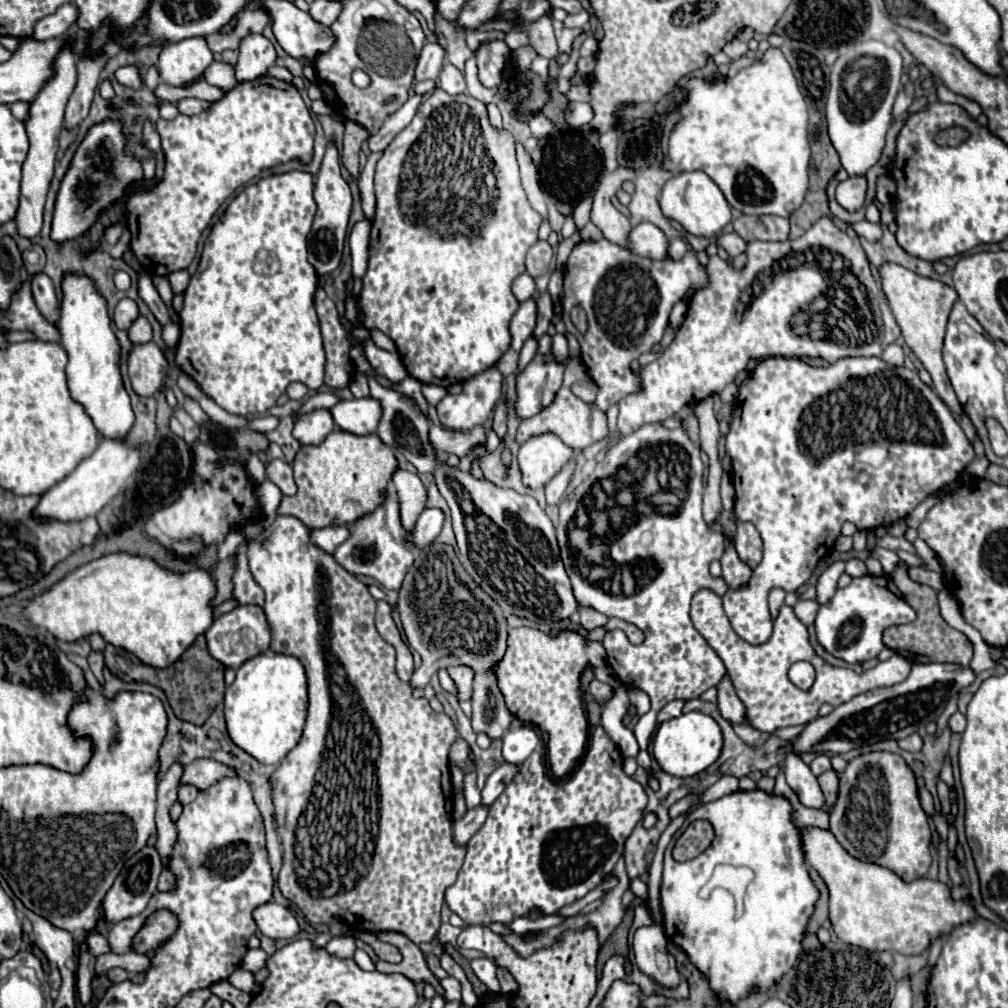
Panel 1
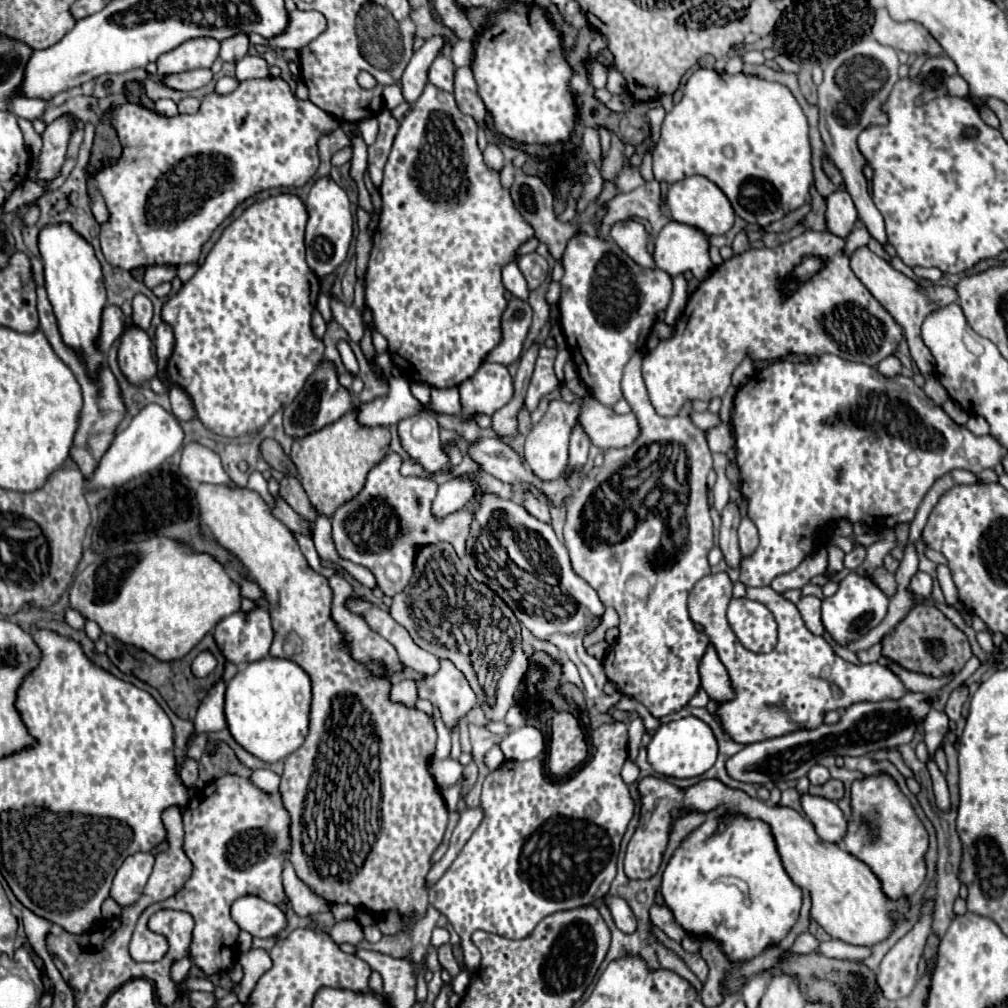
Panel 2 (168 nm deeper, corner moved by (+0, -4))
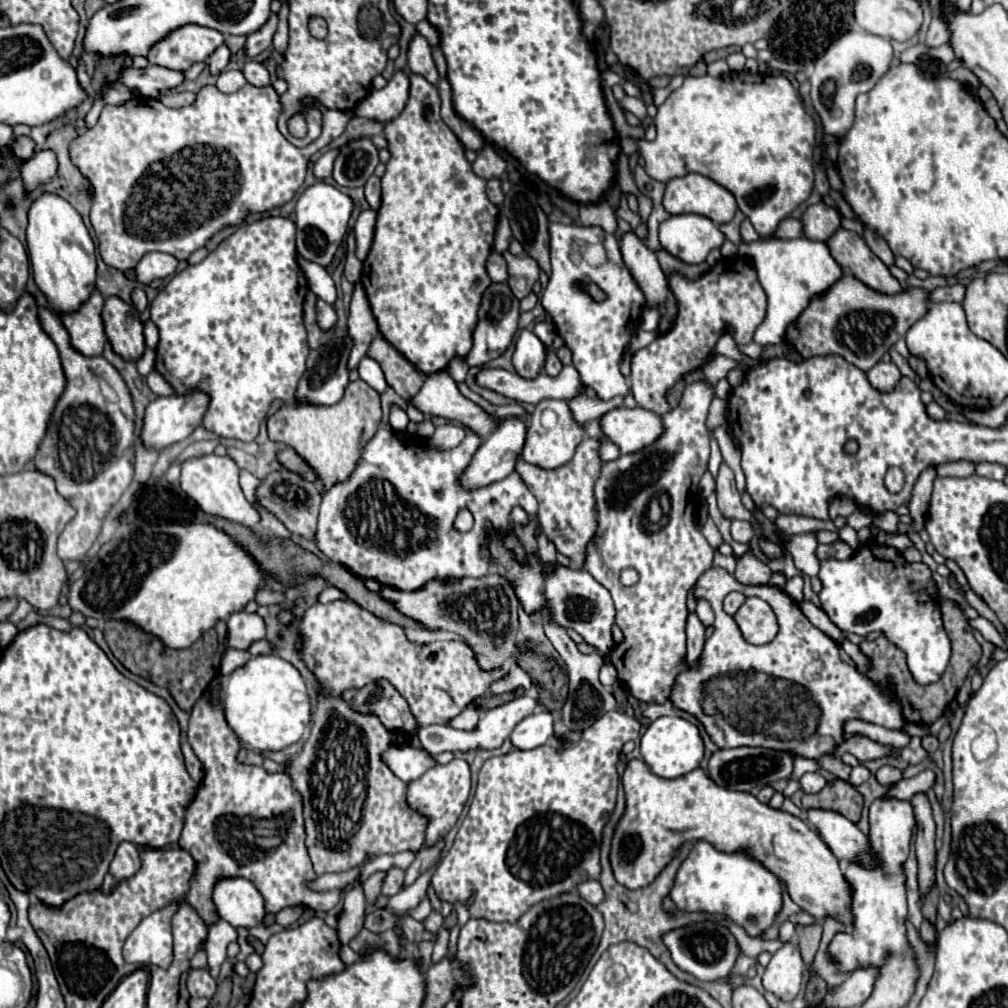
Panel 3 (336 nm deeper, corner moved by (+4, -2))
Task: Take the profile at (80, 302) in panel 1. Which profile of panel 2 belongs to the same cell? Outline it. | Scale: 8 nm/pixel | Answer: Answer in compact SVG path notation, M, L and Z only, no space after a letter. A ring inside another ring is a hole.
M57 222L45 224L39 232L39 252L43 258L43 276L45 276L45 290L49 302L53 306L61 338L67 346L77 350L87 364L91 376L101 368L103 354L95 348L99 340L99 326L101 326L101 312L107 304L105 286L101 264L95 258L93 246L79 236L71 224Z

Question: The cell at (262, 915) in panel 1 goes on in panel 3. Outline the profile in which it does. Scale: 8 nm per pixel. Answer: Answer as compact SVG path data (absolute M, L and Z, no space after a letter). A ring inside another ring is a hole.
M225 878L215 884L213 902L219 916L233 928L255 928L267 916L265 900L245 878Z

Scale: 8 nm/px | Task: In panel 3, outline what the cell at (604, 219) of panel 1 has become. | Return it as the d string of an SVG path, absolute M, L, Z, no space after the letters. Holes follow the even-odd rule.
M633 230L625 232L619 242L625 266L631 270L633 278L641 286L647 298L647 306L663 304L667 294L667 280L655 254L643 244L643 240Z

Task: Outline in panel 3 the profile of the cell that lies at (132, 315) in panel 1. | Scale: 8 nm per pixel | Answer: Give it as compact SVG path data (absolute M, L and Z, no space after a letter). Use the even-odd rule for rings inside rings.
M95 290L75 314L61 318L63 326L71 336L71 344L85 356L101 356L103 346L107 342L103 306L105 298Z

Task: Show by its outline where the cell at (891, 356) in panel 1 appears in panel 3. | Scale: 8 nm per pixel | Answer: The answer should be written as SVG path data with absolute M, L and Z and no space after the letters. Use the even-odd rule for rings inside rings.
M877 362L867 372L867 378L877 390L893 390L901 378L901 372L893 362Z

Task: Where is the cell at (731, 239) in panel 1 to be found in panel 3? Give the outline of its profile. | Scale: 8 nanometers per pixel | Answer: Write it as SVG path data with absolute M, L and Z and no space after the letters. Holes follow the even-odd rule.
M745 218L743 222L741 222L739 234L741 234L741 240L743 240L745 244L749 244L749 242L755 242L755 240L759 240L759 234L755 232L755 228L751 226L751 222L749 222L747 218Z

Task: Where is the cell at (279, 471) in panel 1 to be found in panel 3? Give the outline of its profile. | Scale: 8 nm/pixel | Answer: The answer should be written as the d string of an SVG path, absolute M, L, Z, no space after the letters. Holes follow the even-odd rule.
M285 468L271 472L261 486L257 486L257 498L261 506L265 506L273 516L277 516L293 534L305 536L313 540L315 536L315 526L317 526L317 514L319 514L319 504L321 504L321 494L319 488L295 472L289 472Z

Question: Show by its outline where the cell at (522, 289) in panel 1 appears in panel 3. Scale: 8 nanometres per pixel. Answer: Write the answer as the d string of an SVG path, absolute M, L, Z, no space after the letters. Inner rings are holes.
M493 252L487 260L487 272L493 282L507 282L507 262L501 254Z

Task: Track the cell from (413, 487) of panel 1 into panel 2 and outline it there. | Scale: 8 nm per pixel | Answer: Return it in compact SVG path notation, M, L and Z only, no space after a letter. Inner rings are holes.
M405 458L403 460L403 466L401 466L401 474L403 476L423 475L425 468L415 460L415 458Z

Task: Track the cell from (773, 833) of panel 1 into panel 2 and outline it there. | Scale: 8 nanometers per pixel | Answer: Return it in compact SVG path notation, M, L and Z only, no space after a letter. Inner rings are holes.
M713 816L705 820L695 832L691 832L683 844L675 850L671 862L663 872L661 894L665 904L673 910L675 920L693 936L711 936L723 944L723 952L731 960L749 962L757 954L761 954L773 942L779 942L787 936L789 928L797 922L801 910L801 888L793 884L793 880L783 870L781 858L777 854L777 846L769 826L763 820L749 820L745 816ZM725 820L727 828L717 832L715 826ZM721 876L735 876L747 884L747 894L733 890L733 902L717 900L707 894L713 892L713 882Z

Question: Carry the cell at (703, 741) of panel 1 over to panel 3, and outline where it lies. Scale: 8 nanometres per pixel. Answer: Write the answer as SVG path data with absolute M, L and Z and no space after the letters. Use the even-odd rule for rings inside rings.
M679 716L657 718L641 736L641 756L645 764L651 768L651 772L661 778L679 778L699 768L703 752L705 752L705 746L703 746L699 728Z

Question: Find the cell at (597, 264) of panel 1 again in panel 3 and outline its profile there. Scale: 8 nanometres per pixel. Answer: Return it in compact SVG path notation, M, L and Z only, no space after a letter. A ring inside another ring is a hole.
M559 222L549 226L549 234L551 234L551 266L553 266L553 270L551 270L551 280L549 280L549 284L543 292L541 304L549 312L549 316L553 318L559 336L565 340L565 346L571 350L573 366L577 368L577 372L581 376L581 382L591 392L595 392L595 396L601 398L601 400L611 400L615 396L625 396L625 394L629 394L629 386L627 386L627 380L623 378L623 374L619 370L619 362L621 362L627 344L631 342L631 338L633 338L633 334L639 326L639 318L641 318L641 312L643 312L643 306L645 306L645 294L641 292L639 284L633 280L631 272L627 270L627 266L625 266L625 262L619 254L617 238L613 234L607 234L599 226L585 228L585 226L577 226L577 224L559 224ZM599 242L605 244L607 260L599 266L591 266L583 258L583 252L587 250L589 244L599 244ZM589 284L599 286L605 292L605 300L597 302L585 290Z

